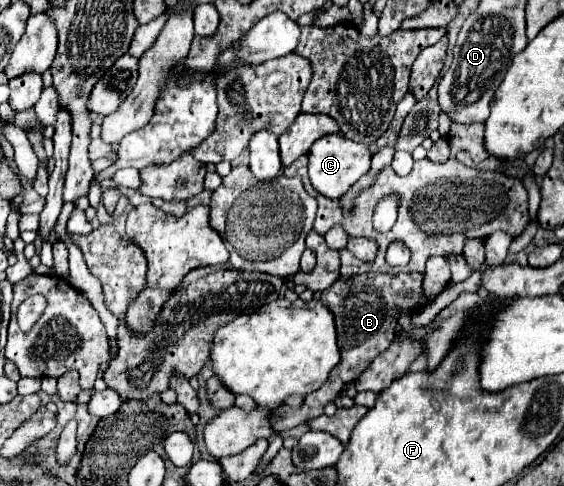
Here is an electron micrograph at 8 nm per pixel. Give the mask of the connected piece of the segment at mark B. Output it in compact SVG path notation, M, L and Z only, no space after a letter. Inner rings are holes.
M365 273L365 275L353 275L349 279L337 279L327 291L321 295L321 303L333 313L335 327L337 327L337 345L341 351L339 365L329 373L329 379L313 393L303 397L303 405L299 409L291 407L277 407L271 411L271 429L273 431L287 431L297 427L299 423L307 423L319 415L323 415L323 407L333 401L343 385L353 383L369 363L389 349L395 333L395 313L397 307L411 309L417 305L417 301L423 297L423 275L421 273ZM401 291L407 291L409 295L399 295Z

